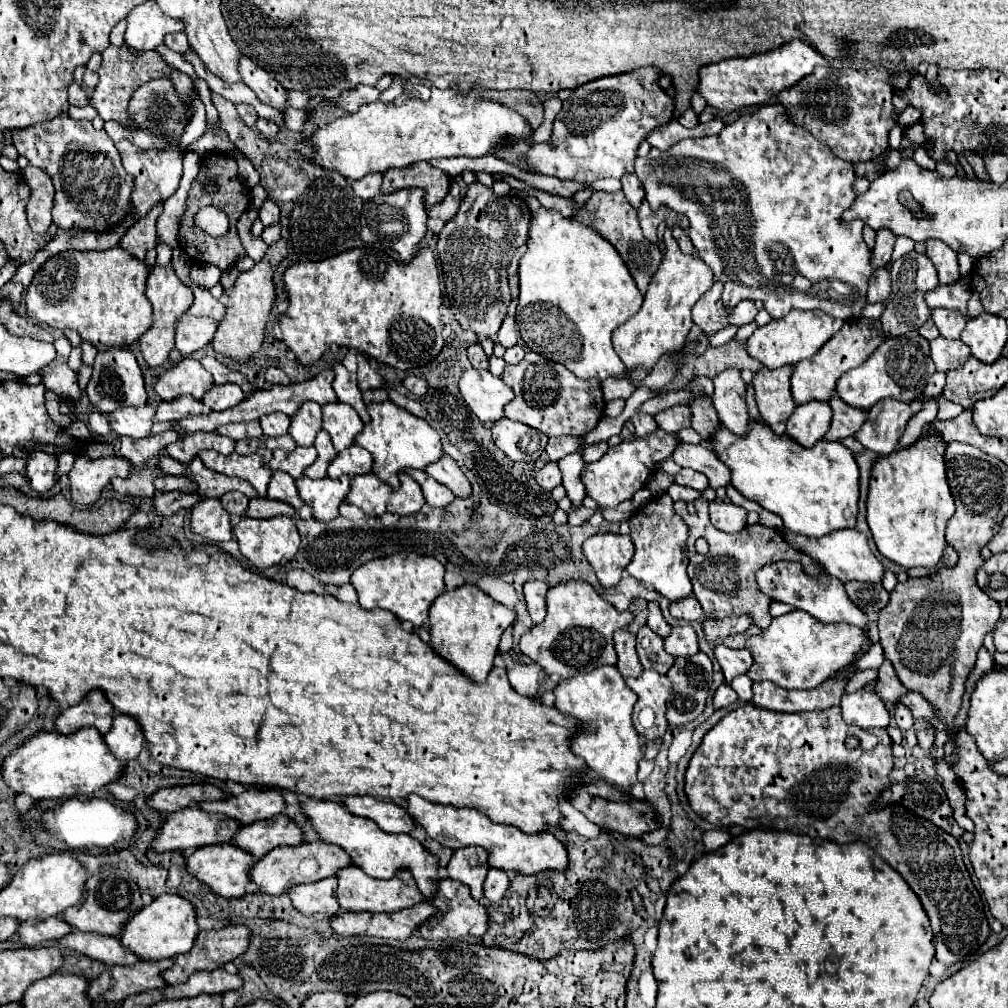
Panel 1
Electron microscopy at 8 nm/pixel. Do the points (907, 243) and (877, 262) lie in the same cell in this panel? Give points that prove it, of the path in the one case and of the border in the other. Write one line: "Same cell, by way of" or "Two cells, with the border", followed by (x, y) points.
Two cells, with the border (890, 264), (890, 260), (893, 254), (893, 249), (897, 237)

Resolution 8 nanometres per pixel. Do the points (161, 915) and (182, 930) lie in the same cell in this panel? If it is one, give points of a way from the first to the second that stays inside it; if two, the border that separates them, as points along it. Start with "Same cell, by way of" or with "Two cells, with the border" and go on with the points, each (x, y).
Same cell, by way of (173, 920)

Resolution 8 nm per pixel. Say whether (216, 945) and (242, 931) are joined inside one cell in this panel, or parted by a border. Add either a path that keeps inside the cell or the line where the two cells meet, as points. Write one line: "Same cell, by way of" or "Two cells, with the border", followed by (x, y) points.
Same cell, by way of (216, 937)

